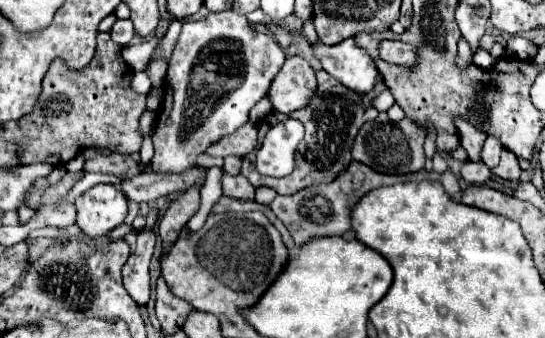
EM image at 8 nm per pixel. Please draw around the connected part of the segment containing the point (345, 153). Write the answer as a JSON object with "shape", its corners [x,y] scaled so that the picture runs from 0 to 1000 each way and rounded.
{"shape":[[[583,210],[580,228],[583,228],[583,257],[580,257],[580,275],[576,275],[572,299],[561,317],[532,334],[539,352],[554,358],[554,370],[561,376],[561,399],[558,399],[558,411],[550,417],[550,429],[543,441],[543,494],[539,494],[539,506],[532,518],[517,524],[517,530],[506,530],[506,524],[477,518],[466,488],[448,488],[444,512],[466,553],[488,547],[488,553],[499,553],[510,577],[536,577],[536,571],[565,553],[565,547],[609,536],[646,476],[642,441],[646,441],[650,405],[661,388],[661,376],[672,358],[690,352],[694,328],[683,317],[683,293],[694,287],[708,263],[701,228],[697,228],[694,251],[679,275],[668,275],[668,281],[646,275],[646,263],[620,246],[598,210]]]}

